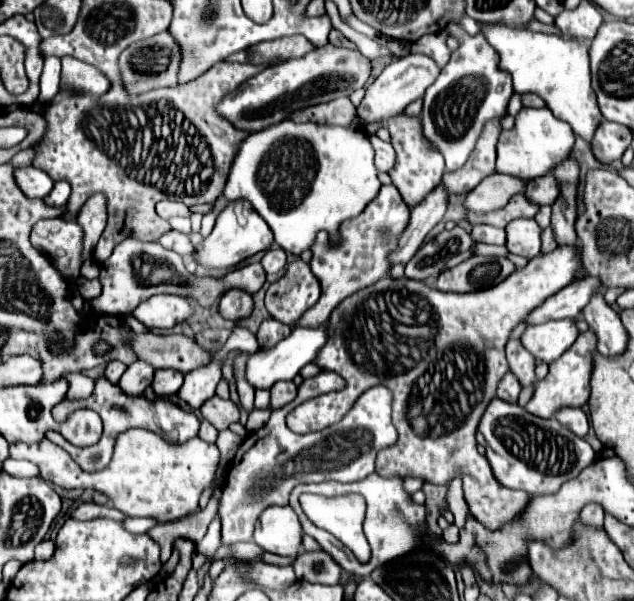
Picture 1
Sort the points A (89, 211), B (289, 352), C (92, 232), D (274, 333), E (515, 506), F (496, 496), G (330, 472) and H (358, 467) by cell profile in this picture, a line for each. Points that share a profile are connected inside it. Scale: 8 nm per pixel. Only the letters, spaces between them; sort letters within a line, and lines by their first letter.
A C
B
D
E F
G H

